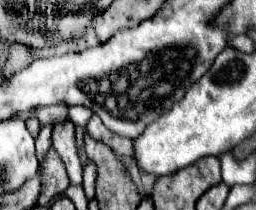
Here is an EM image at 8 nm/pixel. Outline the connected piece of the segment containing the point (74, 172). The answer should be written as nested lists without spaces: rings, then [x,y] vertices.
[[[71,122],[57,124],[53,128],[51,138],[53,138],[53,150],[63,160],[71,184],[81,184],[83,182],[83,164],[79,160],[77,146],[75,146],[75,126]]]

